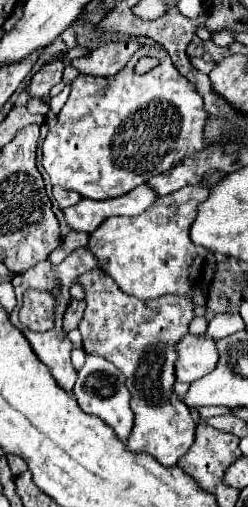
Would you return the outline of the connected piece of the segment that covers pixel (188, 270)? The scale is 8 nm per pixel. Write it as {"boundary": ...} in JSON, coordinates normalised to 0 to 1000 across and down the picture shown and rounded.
{"boundary":[[[798,361],[637,389],[556,428],[435,428],[363,460],[347,487],[379,499],[395,527],[516,582],[573,594],[653,582],[774,582],[782,558],[815,546],[839,495],[766,475],[766,444],[790,432],[798,404],[839,385],[847,365]]]}

